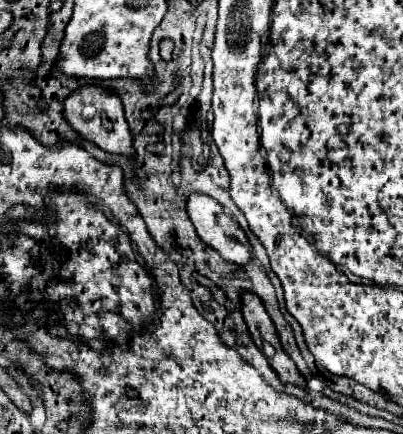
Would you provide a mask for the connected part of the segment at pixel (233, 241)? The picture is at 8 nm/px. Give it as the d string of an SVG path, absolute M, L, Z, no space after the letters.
M191 194L189 200L187 200L187 212L189 212L189 218L191 218L199 238L207 246L217 250L221 258L225 258L227 262L237 264L237 266L249 264L249 260L251 260L251 244L249 244L247 236L245 236L245 232L241 230L241 226L235 222L233 214L229 214L217 200L213 200L211 196L205 196L205 194Z

